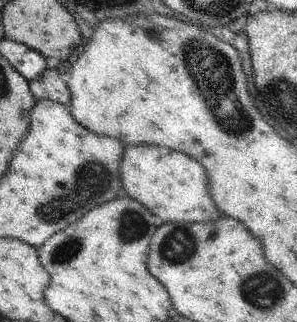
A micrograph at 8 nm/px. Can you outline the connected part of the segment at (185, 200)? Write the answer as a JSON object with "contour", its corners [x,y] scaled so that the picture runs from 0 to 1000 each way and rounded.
{"contour":[[[448,450],[421,463],[404,506],[411,599],[478,630],[552,689],[724,686],[751,674],[697,599],[697,543],[684,512],[609,469],[522,450]]]}

